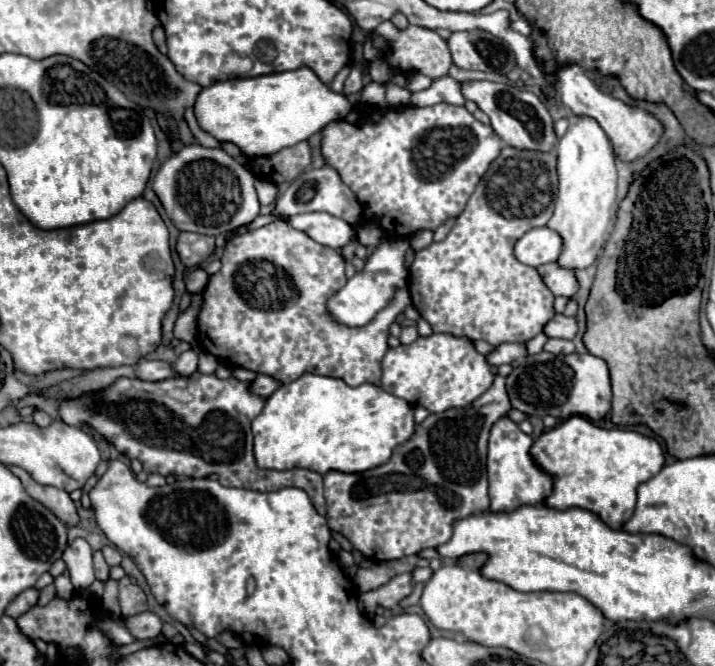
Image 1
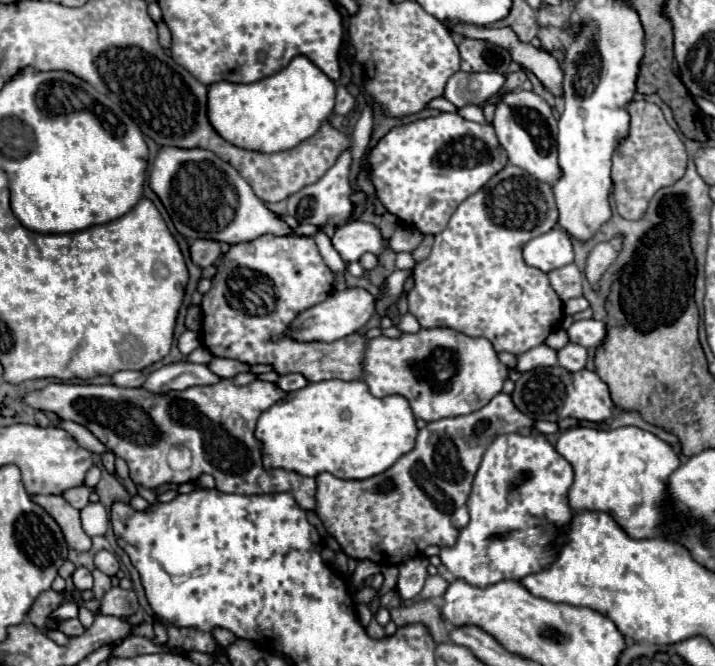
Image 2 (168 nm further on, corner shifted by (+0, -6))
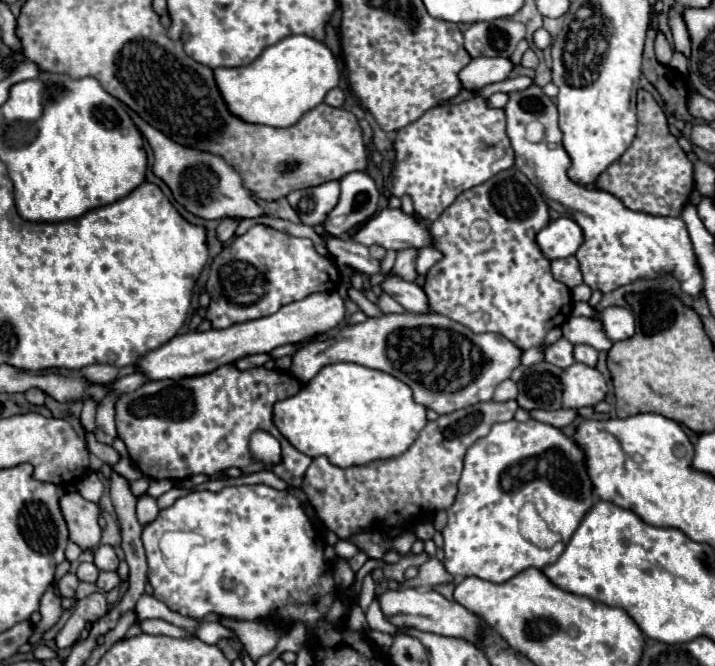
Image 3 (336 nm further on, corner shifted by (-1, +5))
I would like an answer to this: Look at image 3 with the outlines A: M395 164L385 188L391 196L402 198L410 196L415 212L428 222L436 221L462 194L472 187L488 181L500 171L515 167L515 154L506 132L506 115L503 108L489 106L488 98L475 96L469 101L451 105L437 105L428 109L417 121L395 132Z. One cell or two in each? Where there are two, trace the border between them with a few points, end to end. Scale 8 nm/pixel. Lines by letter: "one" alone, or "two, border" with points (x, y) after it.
A: one

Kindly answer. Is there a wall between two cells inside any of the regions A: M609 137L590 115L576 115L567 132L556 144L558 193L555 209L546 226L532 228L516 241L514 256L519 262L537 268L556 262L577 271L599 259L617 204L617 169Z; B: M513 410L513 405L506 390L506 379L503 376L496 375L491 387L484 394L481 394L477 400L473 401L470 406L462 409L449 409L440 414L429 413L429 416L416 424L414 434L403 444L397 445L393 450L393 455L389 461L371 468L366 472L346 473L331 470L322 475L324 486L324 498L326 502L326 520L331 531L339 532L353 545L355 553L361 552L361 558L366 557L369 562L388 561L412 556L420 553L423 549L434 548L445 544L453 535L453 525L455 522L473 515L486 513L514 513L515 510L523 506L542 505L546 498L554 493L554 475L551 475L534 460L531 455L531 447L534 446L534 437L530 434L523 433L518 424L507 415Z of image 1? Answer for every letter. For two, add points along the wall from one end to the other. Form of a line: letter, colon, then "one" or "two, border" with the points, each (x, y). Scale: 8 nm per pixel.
A: two, border (546, 224), (562, 239), (561, 253), (556, 261)
B: two, border (506, 417), (501, 417), (490, 428), (487, 440), (485, 466), (488, 512)

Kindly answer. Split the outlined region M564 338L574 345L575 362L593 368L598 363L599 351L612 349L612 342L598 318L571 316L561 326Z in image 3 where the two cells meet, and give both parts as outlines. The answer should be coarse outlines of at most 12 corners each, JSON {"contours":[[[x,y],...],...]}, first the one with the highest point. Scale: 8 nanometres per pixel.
{"contours":[[[571,316],[561,326],[574,346],[609,351],[598,318]],[[590,345],[574,346],[575,362],[595,368],[599,353]]]}

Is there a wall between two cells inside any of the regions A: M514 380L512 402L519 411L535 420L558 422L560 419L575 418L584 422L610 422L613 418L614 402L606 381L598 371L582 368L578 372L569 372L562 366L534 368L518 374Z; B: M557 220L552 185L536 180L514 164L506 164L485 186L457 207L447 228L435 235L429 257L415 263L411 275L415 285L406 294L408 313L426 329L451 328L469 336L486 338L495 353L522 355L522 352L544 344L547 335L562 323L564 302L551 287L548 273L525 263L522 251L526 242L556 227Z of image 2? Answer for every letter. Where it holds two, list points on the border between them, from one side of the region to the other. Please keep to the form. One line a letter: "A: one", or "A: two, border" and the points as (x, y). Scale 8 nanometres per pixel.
A: one
B: one

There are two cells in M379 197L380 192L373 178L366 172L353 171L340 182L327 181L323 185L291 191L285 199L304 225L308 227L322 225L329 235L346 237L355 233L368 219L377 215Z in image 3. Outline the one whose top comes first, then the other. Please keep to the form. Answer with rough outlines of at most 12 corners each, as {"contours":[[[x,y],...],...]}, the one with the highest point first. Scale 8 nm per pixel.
{"contours":[[[366,172],[348,173],[323,226],[346,237],[377,215],[380,192]],[[338,181],[285,197],[300,222],[324,225],[341,194]]]}

